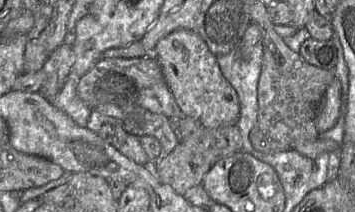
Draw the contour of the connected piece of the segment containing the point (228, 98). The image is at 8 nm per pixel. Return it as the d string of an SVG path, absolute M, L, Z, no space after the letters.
M187 29L168 34L157 42L155 58L182 115L209 128L236 124L240 113L238 95L223 76L217 56L198 34Z

